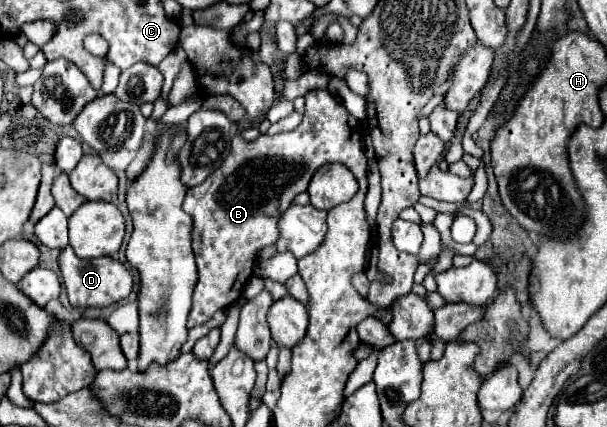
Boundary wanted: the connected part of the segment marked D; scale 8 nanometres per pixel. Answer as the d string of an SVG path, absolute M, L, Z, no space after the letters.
M66 247L58 257L58 265L68 291L68 299L74 307L108 307L112 303L126 299L132 291L132 283L134 283L132 273L128 271L126 265L122 265L114 257L80 259L70 247Z

